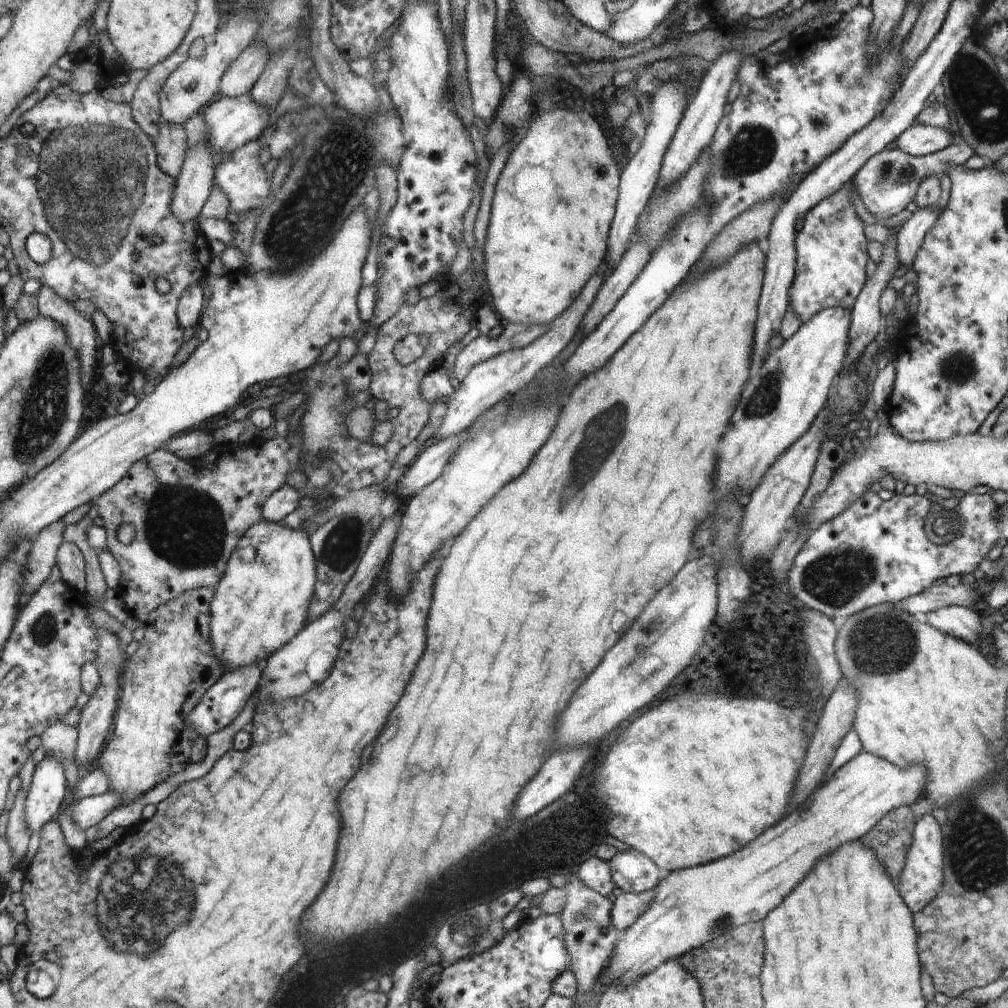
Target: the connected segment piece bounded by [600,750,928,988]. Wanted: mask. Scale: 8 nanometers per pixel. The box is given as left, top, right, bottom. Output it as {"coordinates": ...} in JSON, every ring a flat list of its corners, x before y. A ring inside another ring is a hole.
{"coordinates":[[862,750,856,754,856,756,853,756,848,760,844,766,840,766,832,776,823,780,822,784,824,784,824,786,812,796,812,800,806,804,804,810,800,810,800,812,792,812,792,814,786,816,780,824,776,824,776,828,768,828,768,832,764,832,764,836,760,836,760,840,754,840,754,842,746,844,746,846,740,848,738,852,734,852,734,854,731,854,730,856,725,856,723,859,718,859,697,867,688,867,663,873,661,880,654,888,654,898,652,898,652,902,646,912,644,912,634,924,631,924,630,928,627,928,624,938,615,944,612,955,610,956,606,967,600,974,600,976,602,976,602,978,600,978,600,984,602,984,604,988,608,988,612,983,616,984,616,986,620,986,620,988,628,988,628,986,630,986,632,982,636,982,640,976,656,971,662,964,666,964,667,962,670,962,670,960,676,960,679,956,694,951,695,948,703,947,704,944,710,942,710,940,718,939,719,936,726,934,726,932,730,931,732,928,762,921,763,918,766,918,768,912,774,911,772,908,776,908,776,906,782,902,782,898,784,898,784,896,786,896,786,894,788,894,788,892,790,892,790,890,804,878,804,874,814,866,814,862,819,863,820,860,824,858,824,854,836,850,836,848,842,846,842,844,850,844,850,842,864,838,867,832,870,832,872,828,876,826,876,823,880,822,880,820,884,819,884,816,888,815,888,812,892,812,896,810,896,808,902,806,909,807,912,802,919,800,920,796,923,796,923,793,925,792,924,786,926,786,927,781,928,772,926,772,926,768,920,766,920,764,914,764,914,766,908,766,908,768,898,768,895,764,888,762,888,760,884,760,884,758,874,756,874,754]]}

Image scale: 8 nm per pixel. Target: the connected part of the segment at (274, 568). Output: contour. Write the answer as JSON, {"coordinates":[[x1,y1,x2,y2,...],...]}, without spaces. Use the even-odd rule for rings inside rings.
{"coordinates":[[261,520,240,539,236,552,231,556,226,574,217,586,213,603,212,638,218,658,226,664,226,673,236,668,263,665,268,658,288,642,308,623,308,608,315,595,318,561,314,560,314,550,310,550,306,530,292,530,282,524],[252,546,255,558,246,562,240,558,238,550]]}

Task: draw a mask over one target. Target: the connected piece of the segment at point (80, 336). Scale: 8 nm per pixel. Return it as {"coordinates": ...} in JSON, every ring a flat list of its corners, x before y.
{"coordinates":[[46,286,40,292,39,308,42,316,58,320,68,336,72,346,78,350,82,360,82,376,84,376,84,390,89,396,96,396,92,390,94,368,96,368,96,342,98,342,98,330,90,315,78,310,73,302,62,298,54,288]]}

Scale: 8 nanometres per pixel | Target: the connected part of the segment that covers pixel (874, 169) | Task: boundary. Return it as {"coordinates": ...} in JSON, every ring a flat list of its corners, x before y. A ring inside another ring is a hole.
{"coordinates":[[960,140,934,154,917,157,910,156,902,150,885,148,878,154,873,154,872,158,858,170,852,179,854,190,862,199,866,210,876,220,886,220,886,218,902,212,910,201,914,200,918,186,924,182,924,178,936,176,936,178,941,179,948,168,964,165,973,154,975,154,974,148,964,141,960,142]]}

